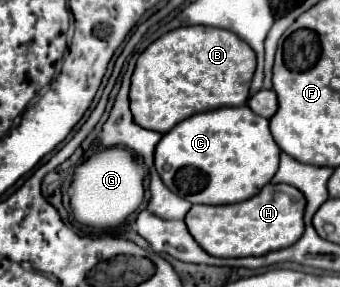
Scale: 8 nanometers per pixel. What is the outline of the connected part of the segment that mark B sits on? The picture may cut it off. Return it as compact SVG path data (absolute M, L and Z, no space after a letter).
M189 25L151 43L137 59L131 77L131 113L143 129L167 133L179 121L219 107L243 105L255 73L255 51L227 29Z

